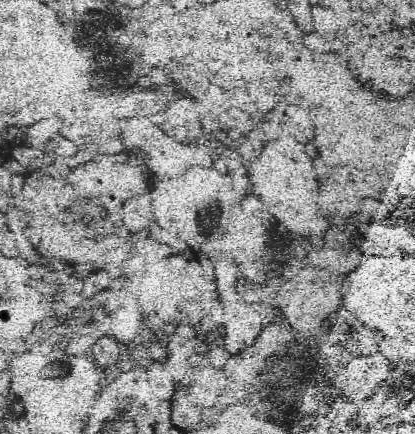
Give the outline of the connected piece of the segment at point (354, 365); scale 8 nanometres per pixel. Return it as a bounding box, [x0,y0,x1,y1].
[338,354,388,404]

